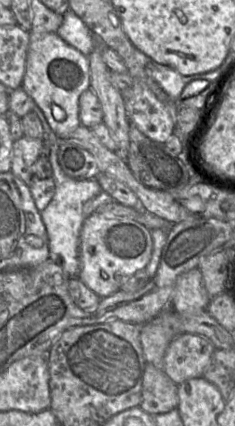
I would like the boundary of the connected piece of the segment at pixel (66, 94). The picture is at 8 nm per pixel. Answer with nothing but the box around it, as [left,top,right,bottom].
[22,33,90,138]

